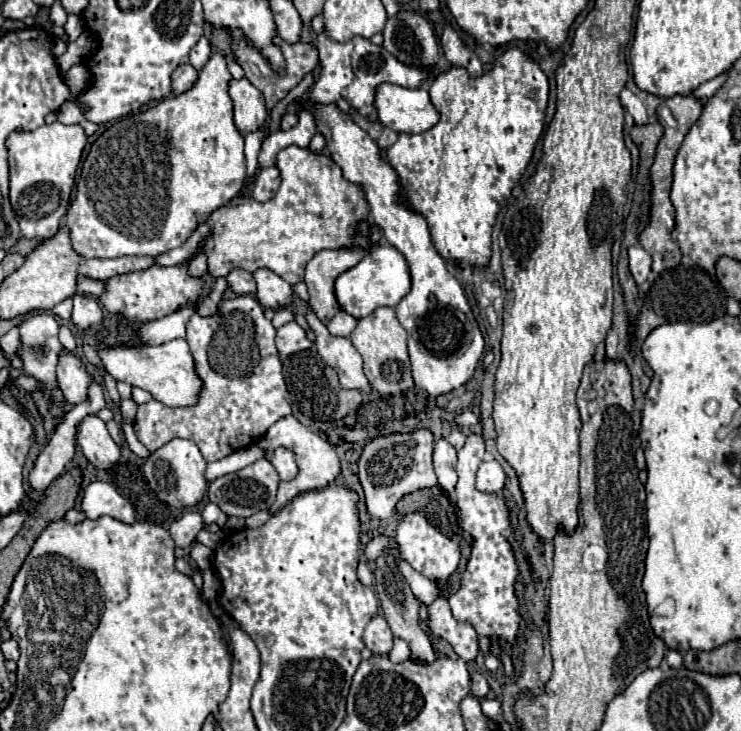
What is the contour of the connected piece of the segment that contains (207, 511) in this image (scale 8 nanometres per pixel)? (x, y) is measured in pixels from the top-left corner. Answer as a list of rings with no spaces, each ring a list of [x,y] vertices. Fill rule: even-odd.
[[[207,503],[201,511],[205,525],[218,524],[221,528],[225,525],[228,515],[225,514],[216,504]]]

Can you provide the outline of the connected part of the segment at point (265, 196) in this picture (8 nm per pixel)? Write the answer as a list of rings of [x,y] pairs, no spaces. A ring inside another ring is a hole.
[[[275,166],[257,170],[255,180],[253,180],[253,188],[251,188],[253,198],[255,198],[255,200],[259,200],[259,202],[269,200],[269,198],[277,192],[279,182],[281,182],[281,180],[279,180],[279,170],[277,170]]]

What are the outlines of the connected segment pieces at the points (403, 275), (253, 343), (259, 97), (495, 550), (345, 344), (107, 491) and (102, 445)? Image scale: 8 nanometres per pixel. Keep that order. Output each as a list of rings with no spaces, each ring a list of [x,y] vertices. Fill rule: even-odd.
[[[391,244],[375,246],[357,266],[349,268],[335,280],[335,296],[339,306],[353,318],[363,318],[379,306],[397,306],[399,300],[409,292],[411,276],[405,256]]]
[[[251,294],[223,300],[219,304],[217,314],[213,314],[213,316],[203,318],[199,314],[193,314],[187,324],[185,340],[187,340],[193,360],[195,360],[195,372],[203,382],[199,398],[193,406],[185,406],[185,408],[169,408],[157,400],[141,404],[137,410],[137,416],[135,416],[135,424],[133,424],[135,434],[141,440],[141,444],[149,452],[155,452],[173,438],[187,438],[199,446],[199,450],[207,462],[213,462],[213,460],[221,460],[221,458],[237,452],[239,448],[251,446],[261,436],[265,436],[265,432],[277,420],[289,416],[291,404],[289,404],[287,386],[285,386],[285,380],[281,374],[281,358],[279,358],[279,352],[275,346],[275,332],[277,330],[271,324],[271,320],[267,320],[263,316],[263,306]]]
[[[231,80],[229,96],[235,104],[235,126],[239,132],[257,132],[269,118],[263,94],[247,80]]]
[[[471,432],[467,436],[465,446],[459,450],[459,462],[457,462],[457,508],[459,508],[459,520],[467,534],[475,538],[475,544],[471,548],[471,560],[467,562],[467,570],[461,578],[461,588],[449,596],[449,606],[455,620],[471,622],[479,634],[479,646],[483,652],[491,650],[493,638],[513,642],[519,626],[519,610],[517,610],[517,598],[515,598],[515,578],[517,578],[517,566],[515,556],[511,552],[511,526],[507,518],[507,508],[501,498],[495,494],[485,494],[475,488],[475,472],[485,454],[485,440],[481,432]]]
[[[309,310],[305,318],[315,334],[315,346],[319,356],[339,374],[341,386],[367,392],[369,382],[363,374],[363,360],[359,352],[353,348],[351,340],[345,336],[333,336],[327,330],[325,322],[321,322],[313,310]]]
[[[93,482],[83,492],[83,512],[87,518],[97,520],[101,516],[111,516],[119,522],[133,524],[135,522],[135,508],[127,502],[111,484],[107,482]]]
[[[85,416],[85,420],[81,420],[77,426],[77,446],[97,468],[109,468],[117,464],[121,456],[119,446],[113,442],[105,422],[99,416]]]

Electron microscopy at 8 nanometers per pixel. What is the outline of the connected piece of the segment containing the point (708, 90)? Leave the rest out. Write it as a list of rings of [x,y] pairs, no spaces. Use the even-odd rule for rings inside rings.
[[[721,74],[721,76],[717,76],[717,78],[713,78],[713,80],[709,80],[709,82],[705,82],[705,84],[701,84],[691,96],[695,98],[695,100],[699,100],[699,102],[705,102],[707,98],[711,98],[721,86],[723,86],[723,82],[725,82],[725,74]]]

